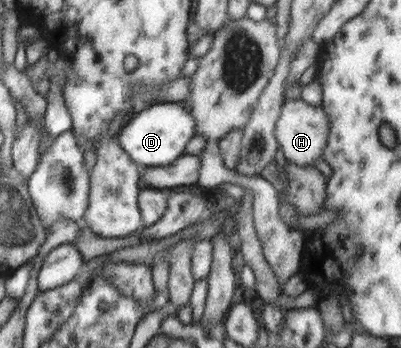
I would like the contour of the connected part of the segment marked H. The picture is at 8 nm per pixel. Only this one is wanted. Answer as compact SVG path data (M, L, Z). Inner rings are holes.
M288 100L280 106L280 113L273 130L273 137L277 144L278 154L282 153L284 159L298 166L314 166L315 159L322 158L322 150L325 149L325 139L328 139L326 115L321 106L312 105L302 101Z

